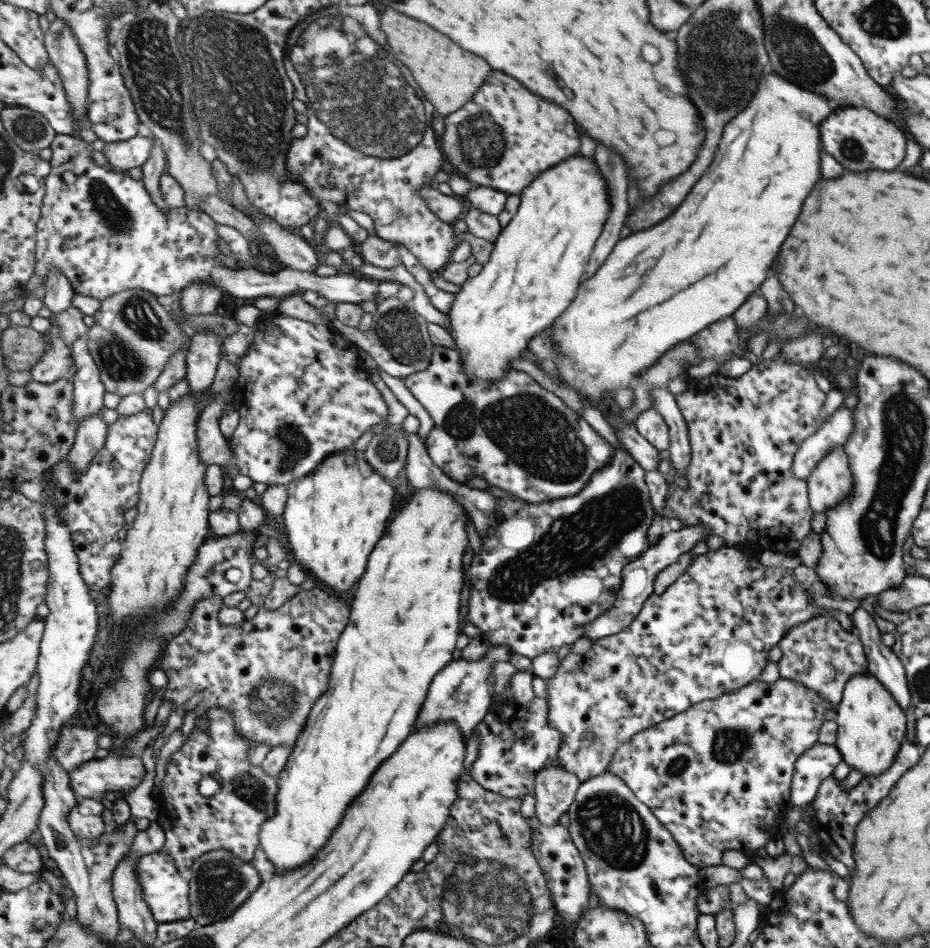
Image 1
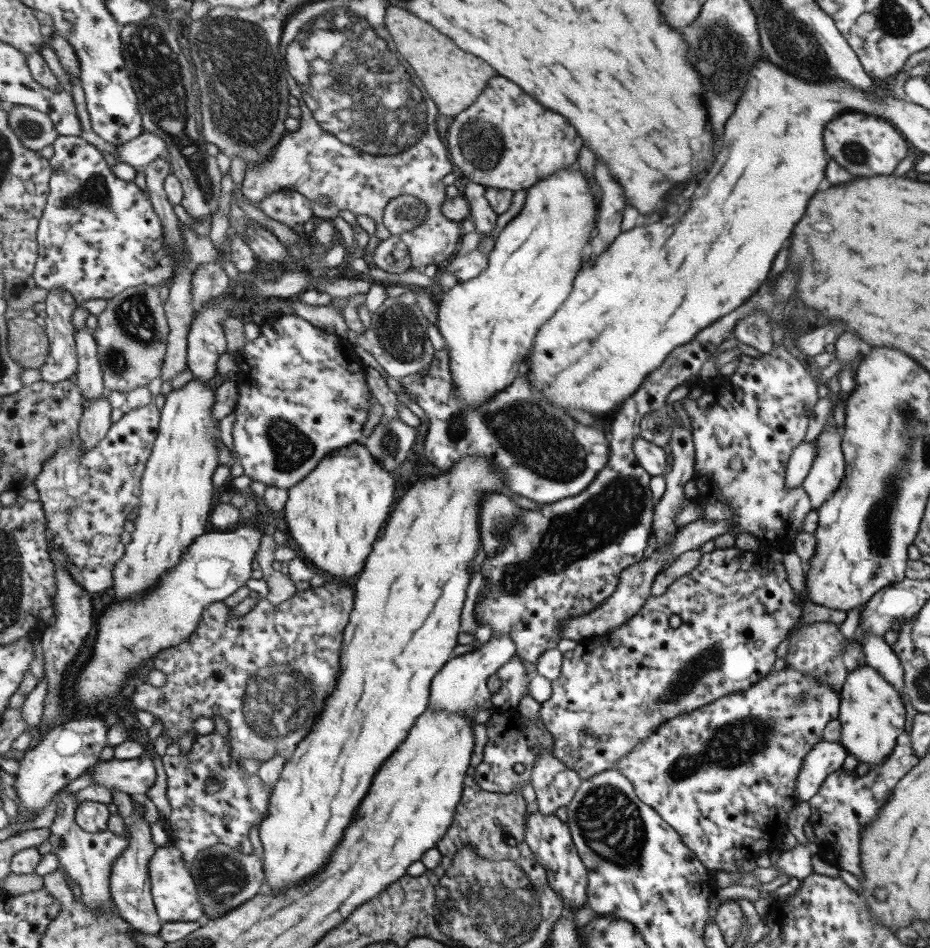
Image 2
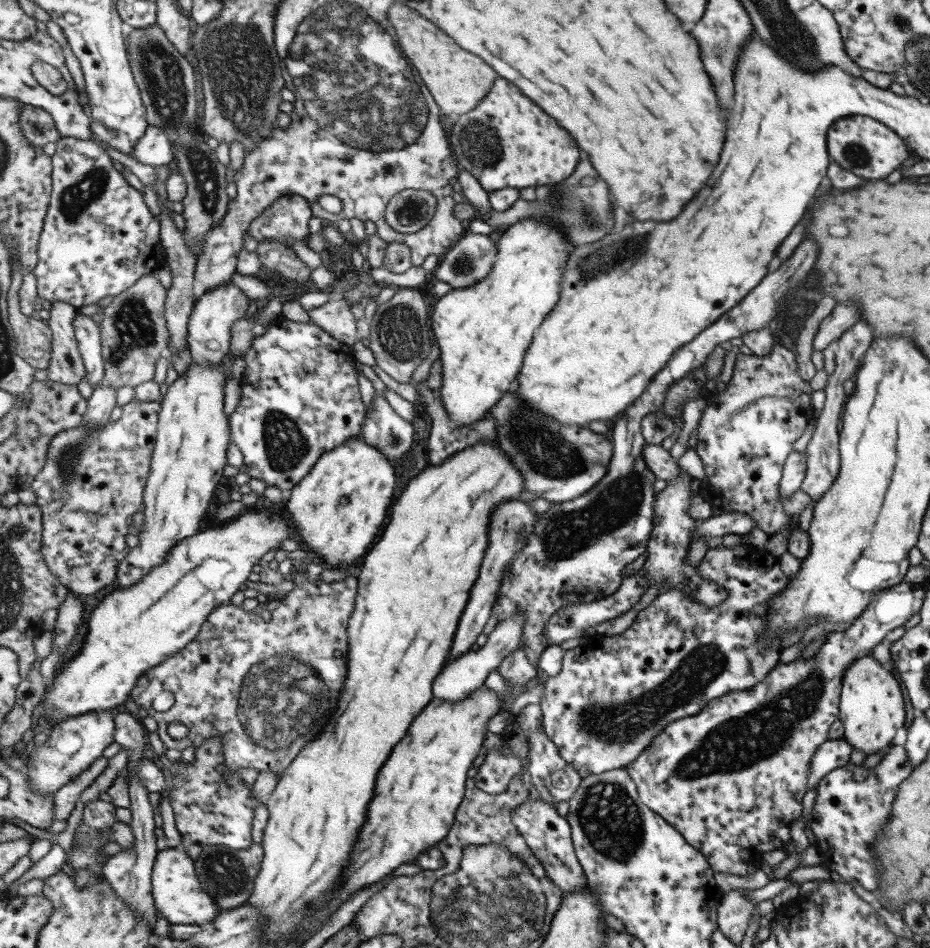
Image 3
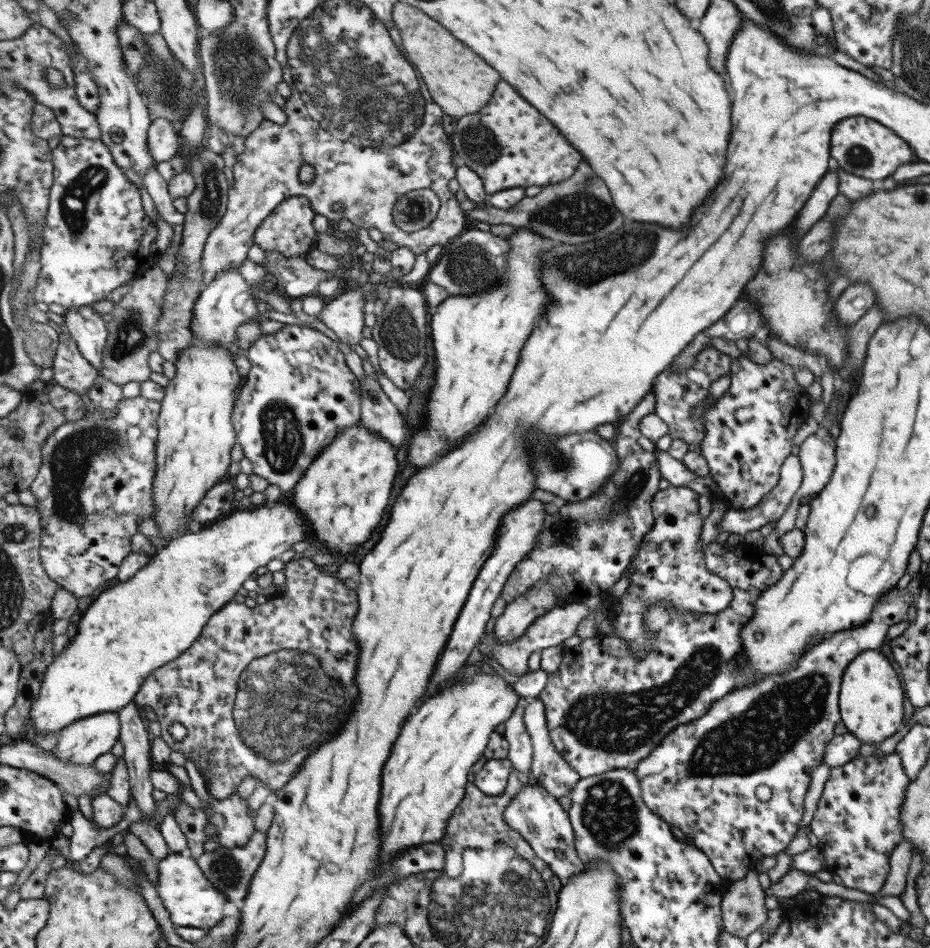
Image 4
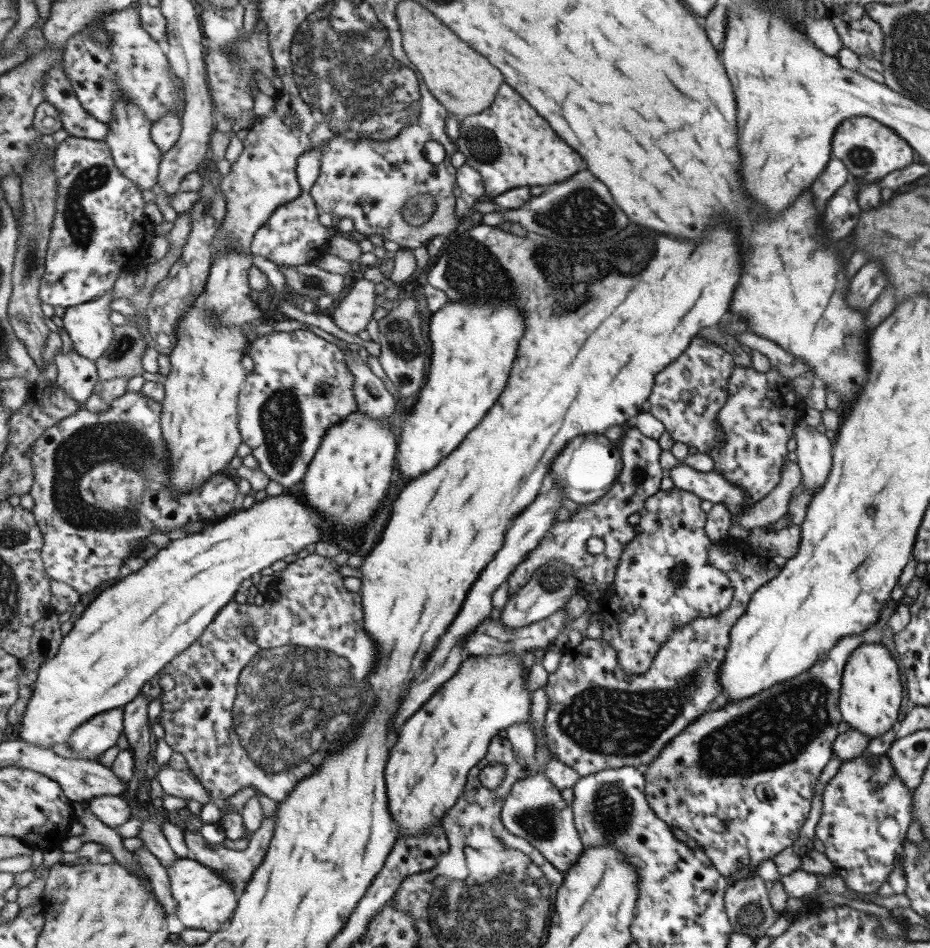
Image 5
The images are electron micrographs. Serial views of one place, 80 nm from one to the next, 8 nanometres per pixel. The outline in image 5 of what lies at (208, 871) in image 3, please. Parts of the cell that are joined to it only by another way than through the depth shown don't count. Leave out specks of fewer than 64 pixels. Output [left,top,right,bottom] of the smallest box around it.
[186,809,278,901]

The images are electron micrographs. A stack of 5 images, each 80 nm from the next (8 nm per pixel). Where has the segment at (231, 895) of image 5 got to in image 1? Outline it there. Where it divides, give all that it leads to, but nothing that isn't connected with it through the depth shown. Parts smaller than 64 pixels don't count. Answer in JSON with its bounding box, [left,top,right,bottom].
[138,850,193,923]

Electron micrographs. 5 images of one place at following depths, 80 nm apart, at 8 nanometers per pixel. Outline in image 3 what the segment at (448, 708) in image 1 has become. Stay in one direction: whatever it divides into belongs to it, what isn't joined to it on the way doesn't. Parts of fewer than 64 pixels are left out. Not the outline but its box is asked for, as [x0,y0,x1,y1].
[434,613,527,702]

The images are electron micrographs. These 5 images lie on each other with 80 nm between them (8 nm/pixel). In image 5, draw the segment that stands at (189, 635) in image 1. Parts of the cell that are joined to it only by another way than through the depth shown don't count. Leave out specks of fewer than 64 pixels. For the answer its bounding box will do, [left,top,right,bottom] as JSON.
[142,554,381,804]

